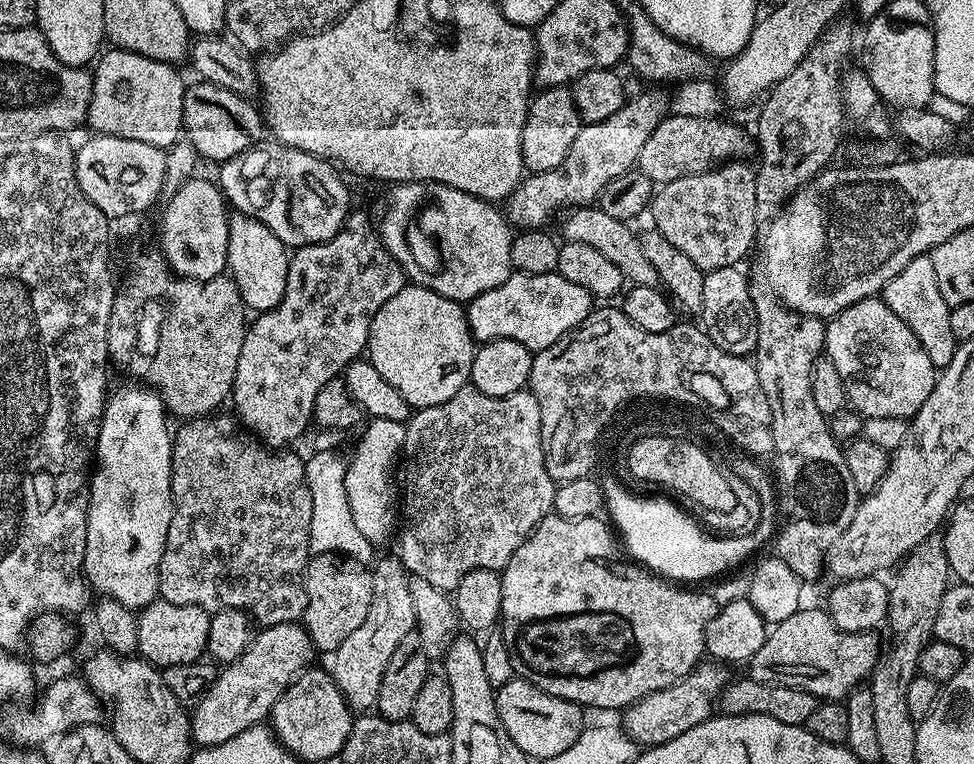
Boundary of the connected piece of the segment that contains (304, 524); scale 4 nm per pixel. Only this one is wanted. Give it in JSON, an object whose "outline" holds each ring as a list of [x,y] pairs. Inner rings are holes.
{"outline":[[[209,414],[185,419],[181,423],[184,425],[178,430],[175,429],[172,438],[172,517],[166,534],[166,550],[160,563],[159,599],[174,602],[174,606],[198,606],[209,614],[221,612],[224,608],[238,608],[247,612],[261,629],[273,628],[279,624],[297,623],[303,617],[306,606],[304,569],[308,567],[310,559],[308,551],[310,514],[314,510],[314,502],[310,498],[310,486],[306,482],[304,460],[296,457],[292,450],[273,450],[255,438],[240,436],[241,429],[237,421],[231,415],[228,415],[229,417],[220,415]]]}

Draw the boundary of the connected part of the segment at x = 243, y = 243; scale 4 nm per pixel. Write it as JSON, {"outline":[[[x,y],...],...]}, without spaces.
{"outline":[[[233,215],[228,222],[228,267],[232,281],[238,286],[245,309],[259,314],[269,312],[282,302],[286,294],[289,249],[262,222],[249,216]]]}

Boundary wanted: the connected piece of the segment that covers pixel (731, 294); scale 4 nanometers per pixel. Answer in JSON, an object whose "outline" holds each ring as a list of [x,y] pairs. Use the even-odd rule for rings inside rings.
{"outline":[[[739,267],[723,268],[713,272],[704,273],[704,285],[702,286],[702,310],[699,315],[704,319],[703,327],[711,340],[730,356],[751,357],[756,351],[758,342],[758,318],[752,301],[753,289],[748,288],[748,280],[740,273]]]}

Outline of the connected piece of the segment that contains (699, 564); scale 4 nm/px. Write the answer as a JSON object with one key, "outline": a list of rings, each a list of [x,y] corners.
{"outline":[[[725,434],[708,435],[707,449],[715,465],[727,466],[729,473],[757,496],[759,508],[764,515],[759,517],[760,525],[753,532],[746,533],[745,536],[709,534],[689,513],[688,517],[678,505],[671,504],[668,500],[651,500],[648,496],[635,496],[630,489],[623,488],[619,484],[616,476],[604,476],[602,480],[606,512],[607,515],[612,515],[611,523],[615,531],[622,537],[622,544],[626,552],[626,547],[628,547],[627,555],[633,561],[643,565],[645,569],[676,582],[704,580],[707,576],[717,575],[716,577],[719,577],[727,573],[732,570],[727,570],[727,568],[742,563],[751,552],[758,551],[767,542],[768,535],[770,535],[770,540],[774,532],[774,524],[772,528],[772,520],[767,516],[767,512],[777,507],[778,493],[769,469],[767,472],[759,464],[759,459],[739,454]]]}

